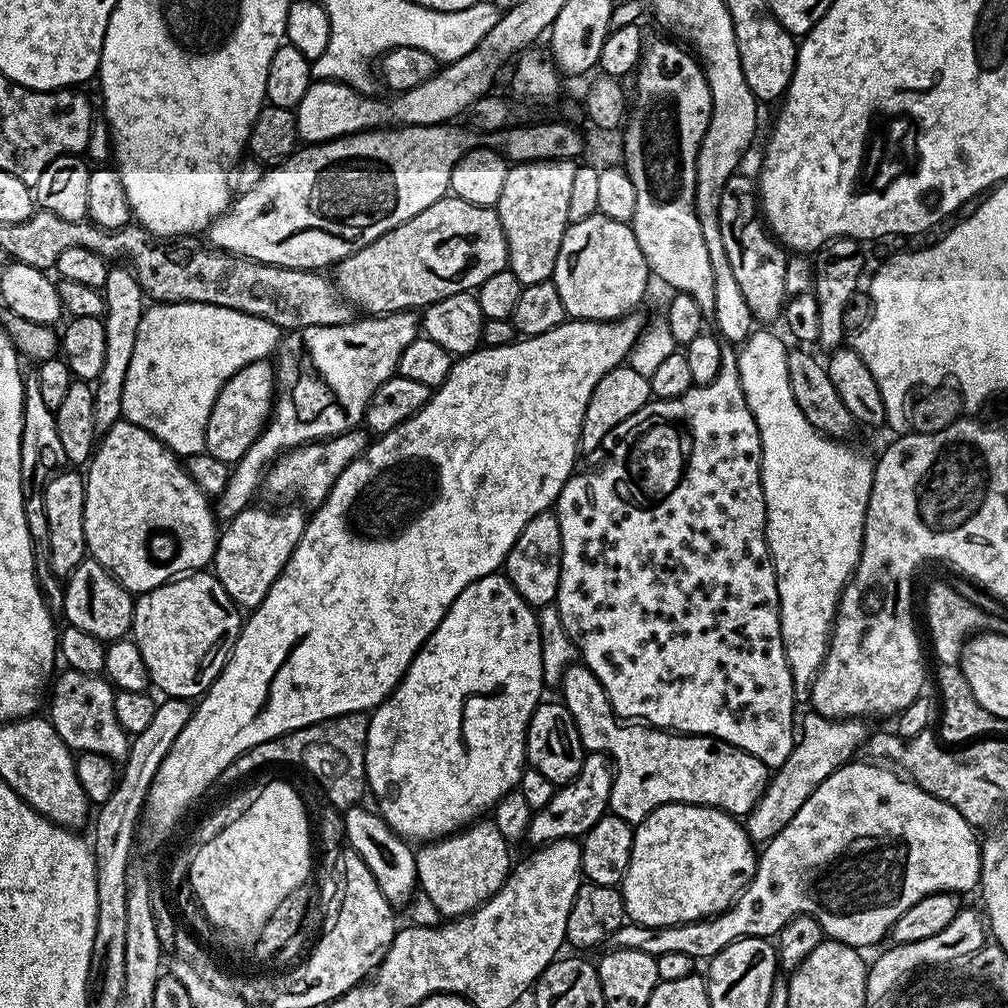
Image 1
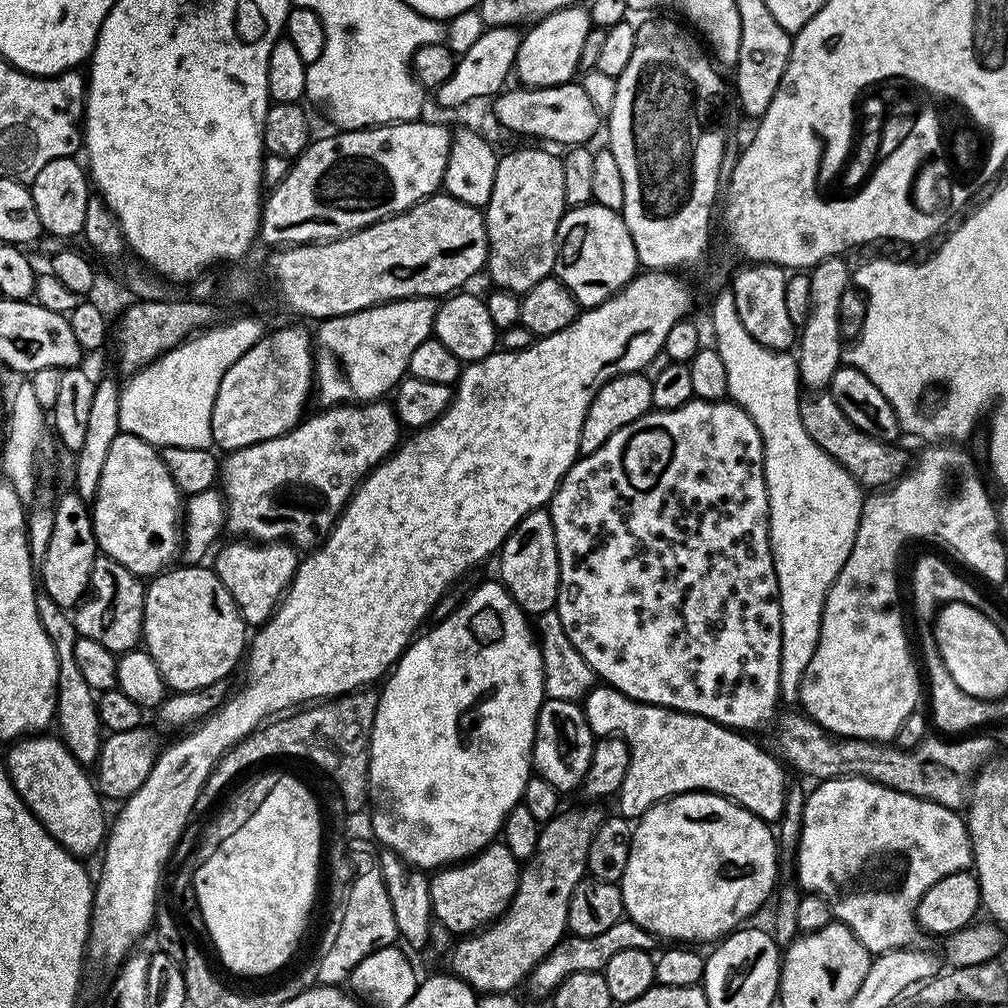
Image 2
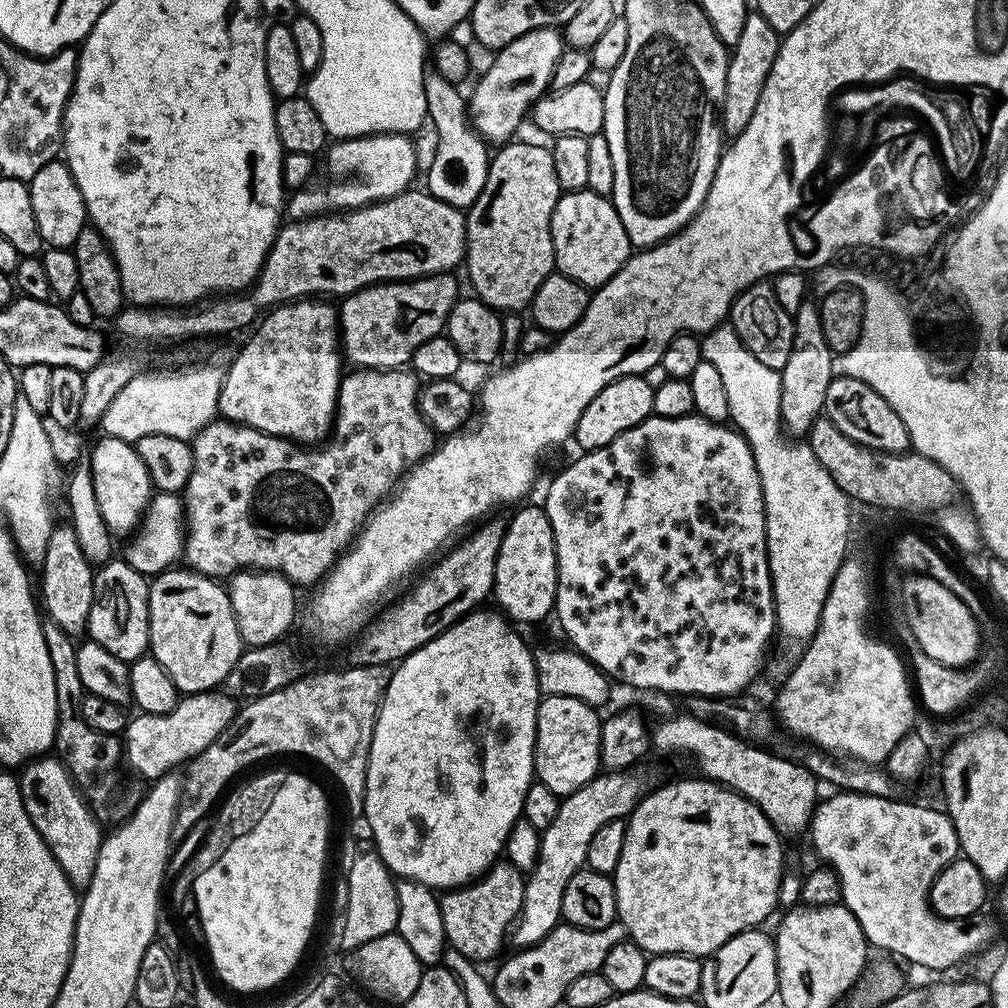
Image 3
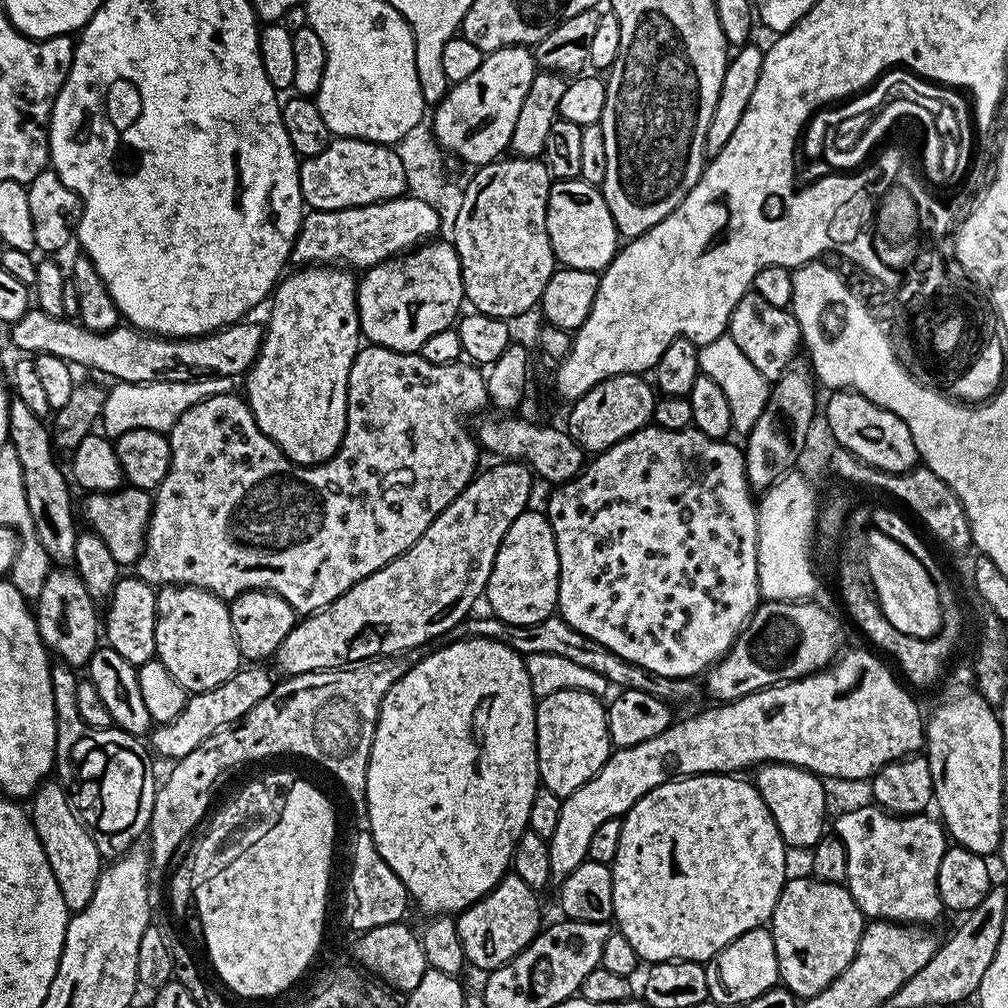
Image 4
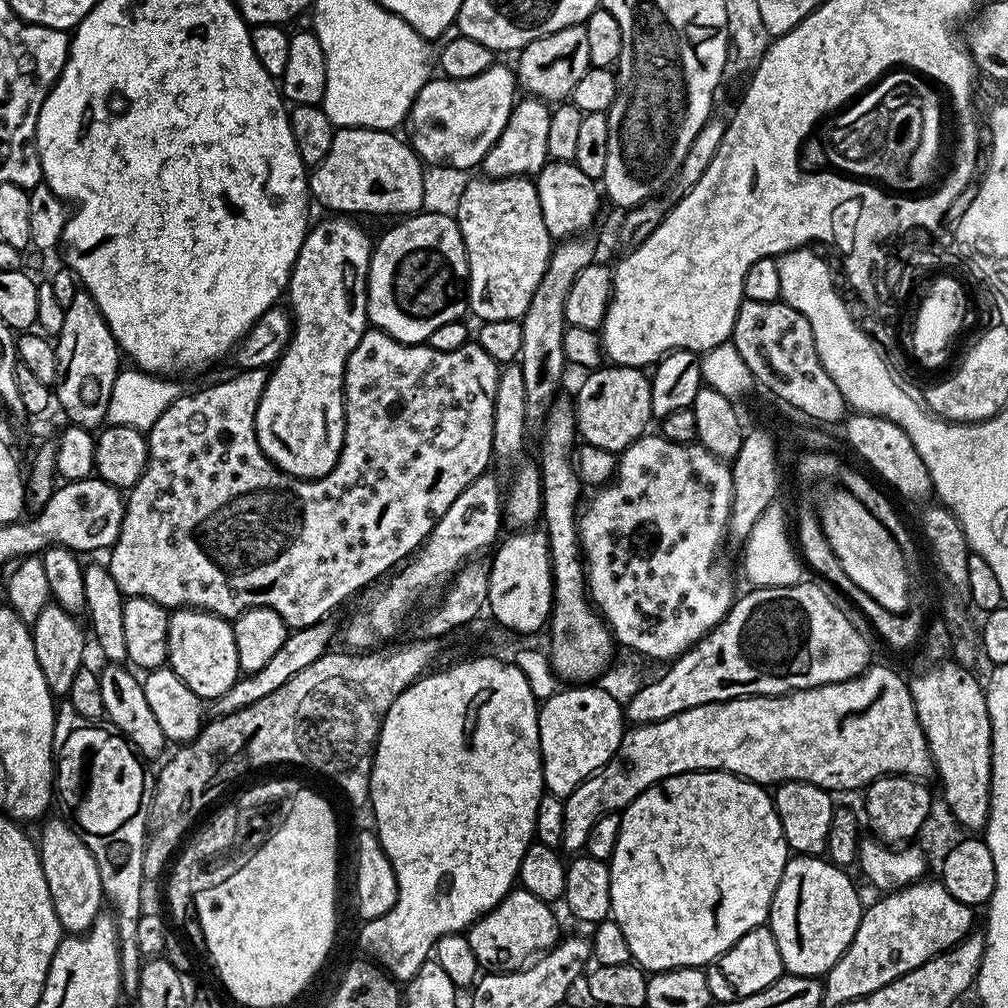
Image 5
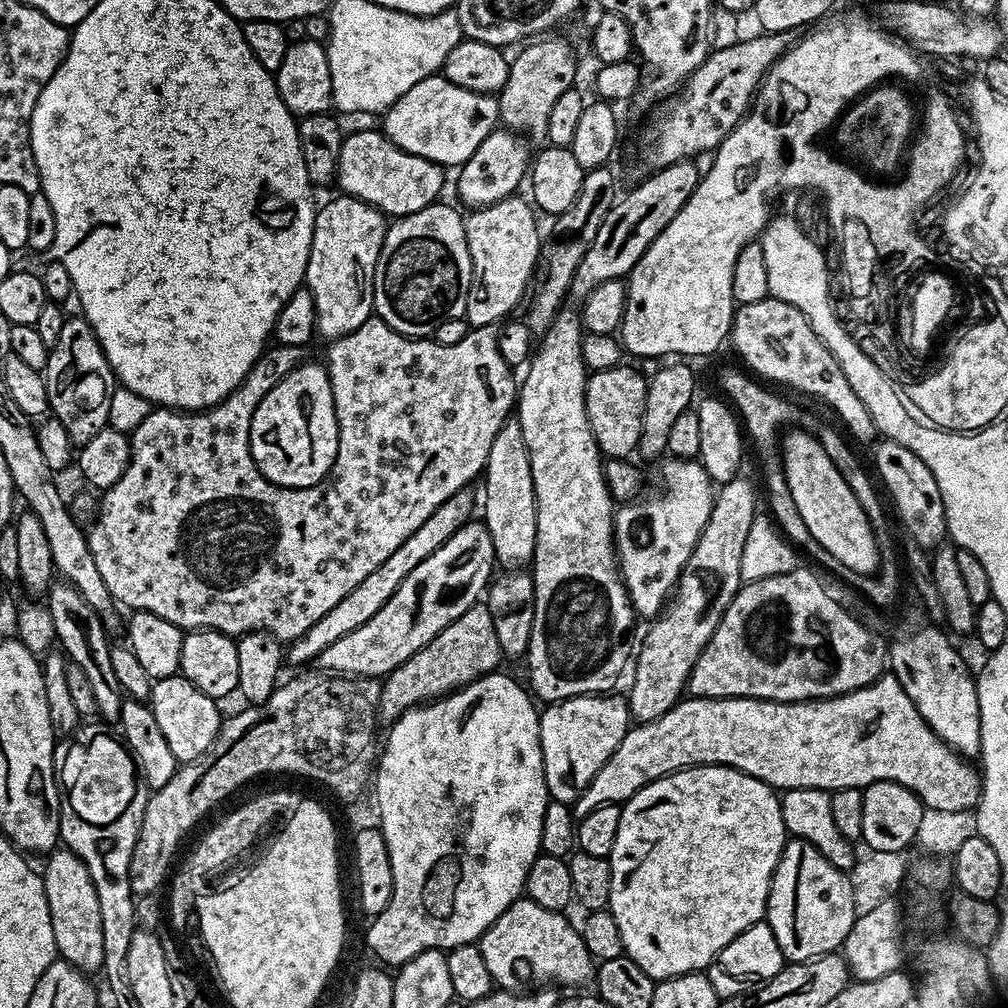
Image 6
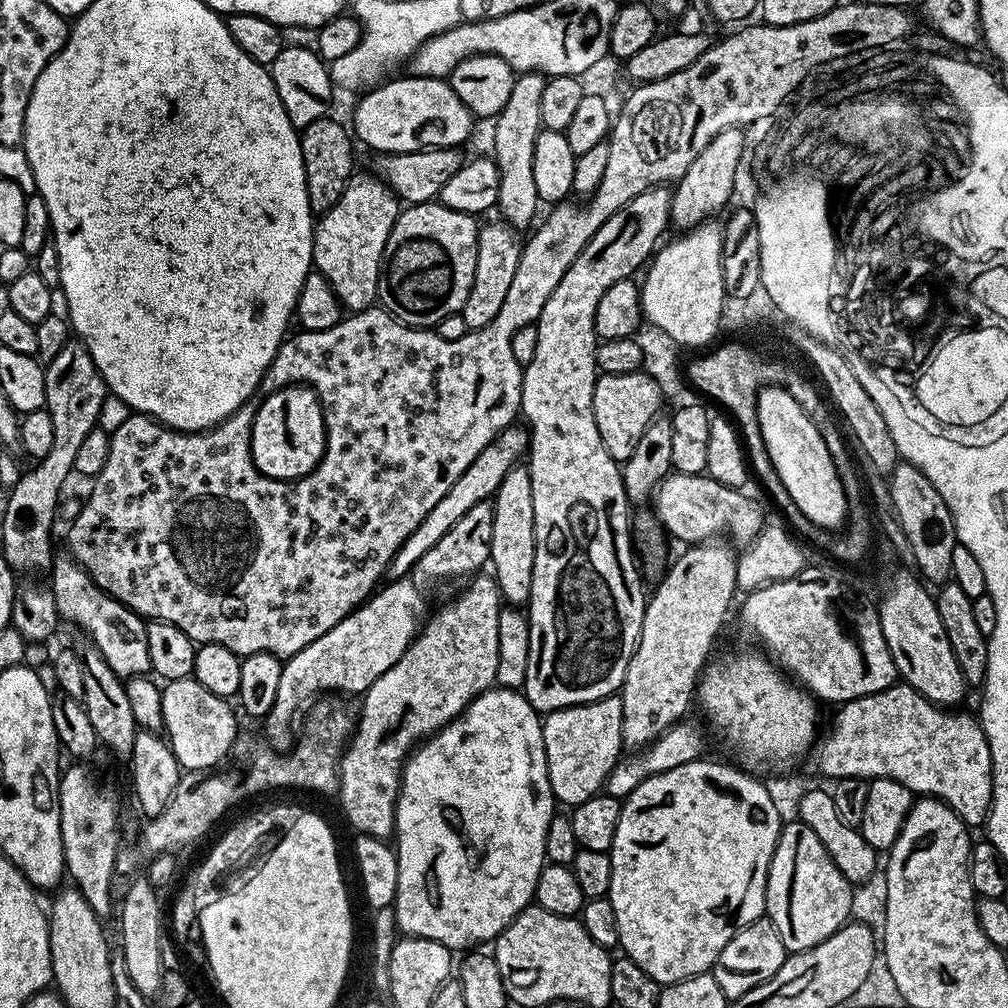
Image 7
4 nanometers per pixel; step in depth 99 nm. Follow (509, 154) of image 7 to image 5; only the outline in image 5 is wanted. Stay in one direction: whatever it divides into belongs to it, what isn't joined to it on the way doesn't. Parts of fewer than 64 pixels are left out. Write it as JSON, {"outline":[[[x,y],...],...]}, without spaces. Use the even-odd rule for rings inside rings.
{"outline":[[[575,24],[530,42],[520,49],[515,60],[516,83],[527,95],[538,96],[545,102],[567,101],[574,86],[582,82],[582,74],[586,74],[590,67],[590,45],[584,25]]]}

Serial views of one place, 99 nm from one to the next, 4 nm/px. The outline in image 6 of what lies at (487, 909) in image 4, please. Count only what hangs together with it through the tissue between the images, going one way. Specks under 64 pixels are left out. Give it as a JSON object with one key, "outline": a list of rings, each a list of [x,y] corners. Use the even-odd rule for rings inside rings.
{"outline":[[[521,898],[513,902],[494,923],[481,934],[479,946],[482,958],[492,975],[492,983],[497,989],[506,992],[531,992],[548,985],[584,984],[593,979],[594,961],[590,950],[586,950],[586,942],[580,936],[579,927],[568,921],[569,917],[562,912],[546,910],[546,906],[538,906],[538,902]]]}

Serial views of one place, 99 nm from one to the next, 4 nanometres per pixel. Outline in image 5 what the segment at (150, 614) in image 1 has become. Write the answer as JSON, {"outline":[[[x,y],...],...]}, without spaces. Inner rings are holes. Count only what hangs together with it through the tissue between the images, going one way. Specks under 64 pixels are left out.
{"outline":[[[177,608],[168,617],[168,662],[167,667],[172,669],[174,674],[178,674],[178,678],[182,678],[182,682],[186,682],[186,686],[190,686],[190,690],[194,690],[194,694],[198,694],[201,700],[205,702],[215,702],[219,696],[226,694],[226,690],[230,690],[230,686],[234,686],[240,679],[242,673],[238,666],[238,646],[234,646],[234,630],[231,623],[225,617],[215,616],[212,612],[202,612],[199,608]]]}

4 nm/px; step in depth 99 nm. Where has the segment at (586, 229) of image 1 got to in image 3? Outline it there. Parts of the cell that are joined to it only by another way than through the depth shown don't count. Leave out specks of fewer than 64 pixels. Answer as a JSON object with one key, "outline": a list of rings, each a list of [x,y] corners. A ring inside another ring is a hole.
{"outline":[[[587,190],[561,195],[552,215],[552,245],[556,255],[555,271],[589,290],[610,282],[634,252],[611,199]]]}

